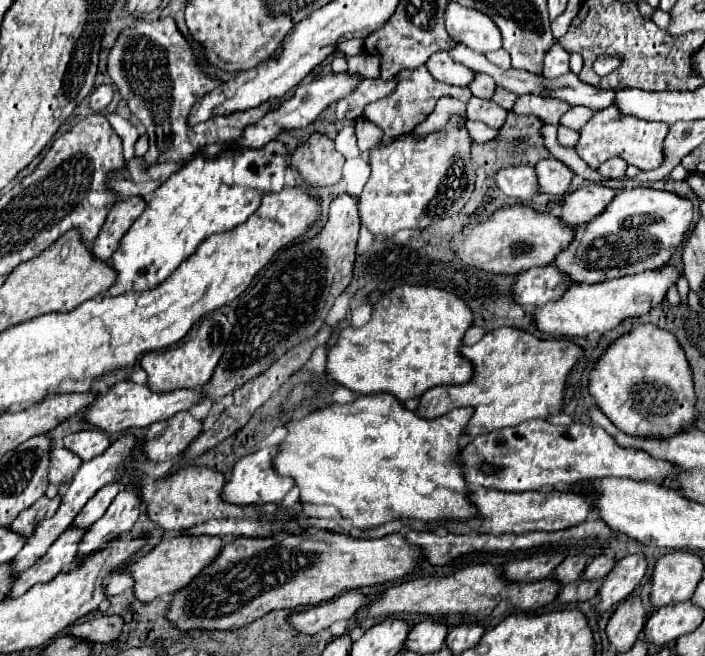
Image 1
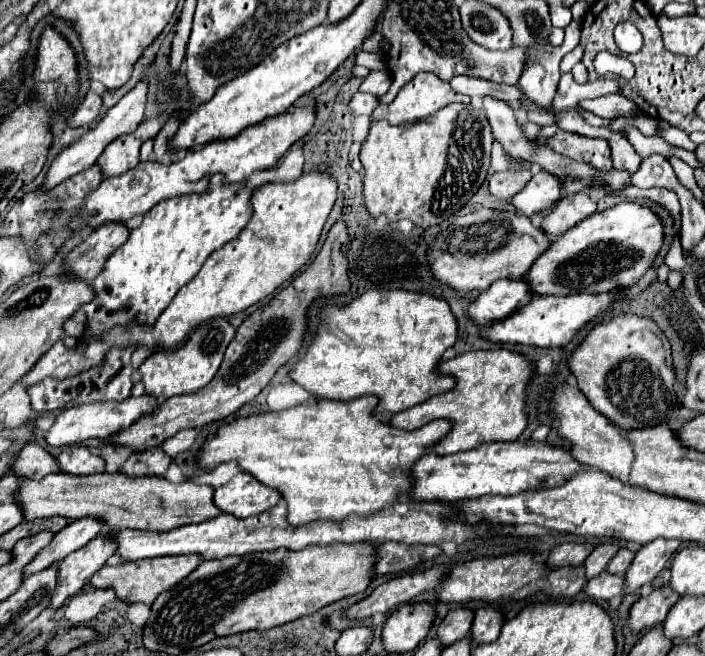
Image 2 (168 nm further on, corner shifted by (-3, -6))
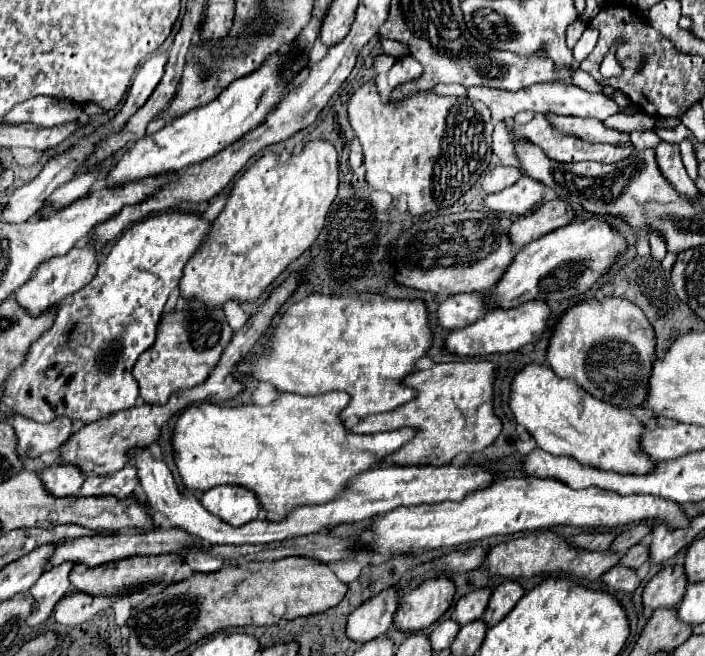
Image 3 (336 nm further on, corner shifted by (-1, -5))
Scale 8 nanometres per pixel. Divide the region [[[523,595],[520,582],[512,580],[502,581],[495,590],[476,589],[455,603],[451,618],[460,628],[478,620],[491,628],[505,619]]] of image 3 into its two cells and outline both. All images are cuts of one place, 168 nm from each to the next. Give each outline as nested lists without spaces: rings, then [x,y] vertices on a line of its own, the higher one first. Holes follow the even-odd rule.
[[[512,580],[502,581],[495,590],[492,590],[488,605],[484,609],[480,621],[487,628],[498,625],[513,610],[513,607],[517,605],[523,595],[524,589],[520,582]]]
[[[483,588],[467,593],[455,603],[451,618],[457,626],[463,628],[472,621],[481,620],[484,609],[488,605],[492,590]]]

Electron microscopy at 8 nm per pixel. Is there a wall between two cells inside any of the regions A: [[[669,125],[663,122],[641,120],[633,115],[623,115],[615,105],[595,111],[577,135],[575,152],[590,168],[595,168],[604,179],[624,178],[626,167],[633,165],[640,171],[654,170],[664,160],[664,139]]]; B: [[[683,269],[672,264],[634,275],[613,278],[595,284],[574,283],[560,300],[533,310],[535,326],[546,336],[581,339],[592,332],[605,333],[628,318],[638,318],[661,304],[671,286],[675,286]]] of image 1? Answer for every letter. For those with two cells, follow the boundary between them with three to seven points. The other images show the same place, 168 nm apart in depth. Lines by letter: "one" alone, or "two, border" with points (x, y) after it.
A: two, border (629, 164), (617, 156), (606, 159), (596, 168)
B: one

